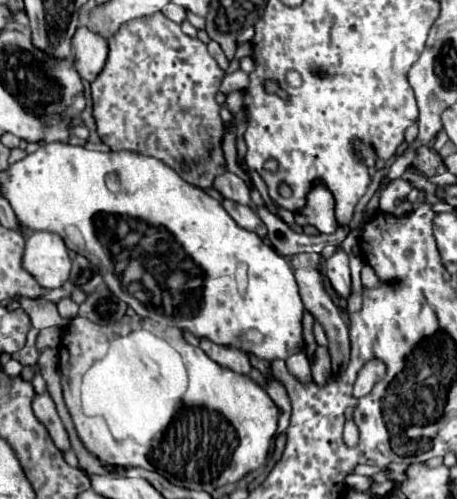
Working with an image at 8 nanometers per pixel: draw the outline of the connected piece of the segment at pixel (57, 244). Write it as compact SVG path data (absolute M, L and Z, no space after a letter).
M31 232L27 236L21 264L47 290L63 286L71 270L63 240L51 232Z

